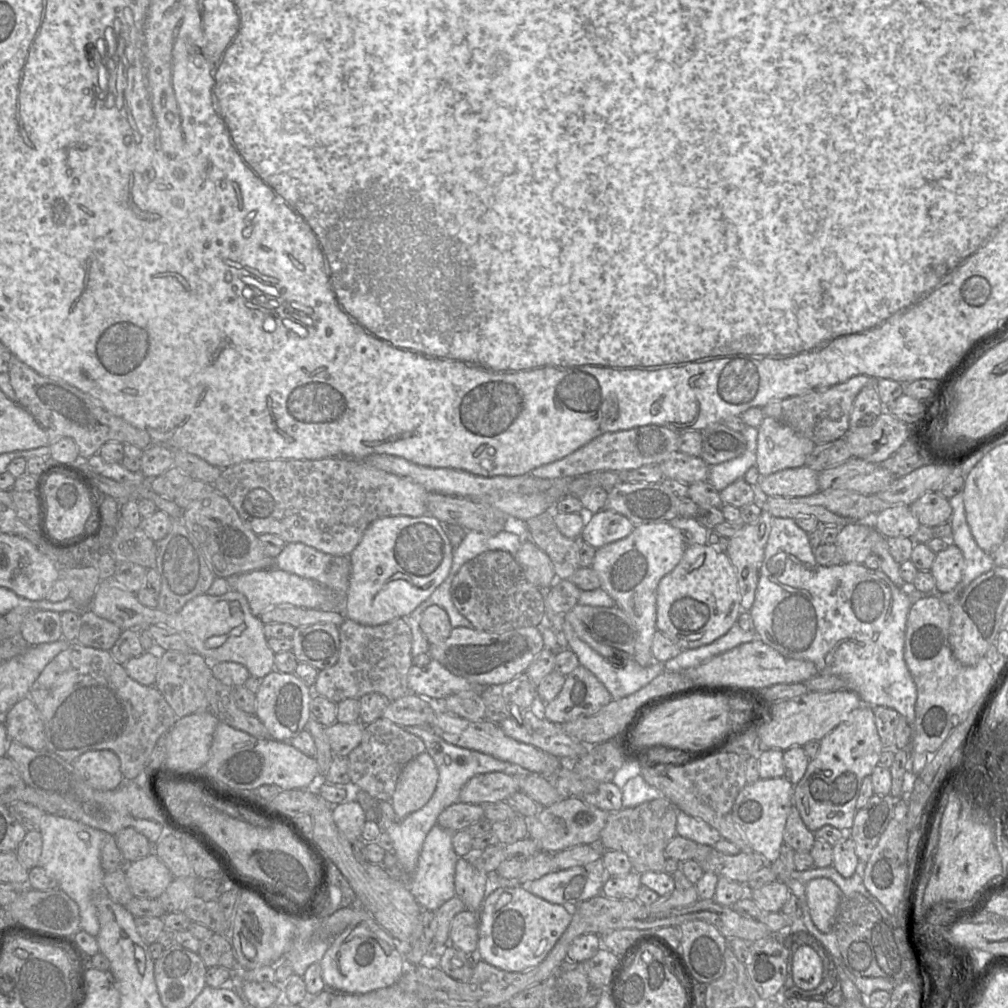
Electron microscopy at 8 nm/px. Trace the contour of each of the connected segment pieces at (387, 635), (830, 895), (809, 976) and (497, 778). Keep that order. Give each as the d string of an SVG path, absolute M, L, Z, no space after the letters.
M345 618L339 626L340 654L338 661L331 667L320 670L316 683L313 686L314 694L328 698L339 703L348 698L360 699L363 695L378 692L391 702L409 692L408 672L413 665L412 631L405 618L397 618L380 625L362 625L349 618Z
M819 877L805 884L805 894L814 925L823 933L831 932L843 898L842 891L832 880Z
M802 932L808 937L809 944L814 948L798 946L792 957L792 980L794 985L803 990L813 990L822 982L823 962L817 951L826 953L824 948L808 932Z
M504 772L478 774L462 787L459 802L480 805L505 801L518 790L518 783L512 775Z

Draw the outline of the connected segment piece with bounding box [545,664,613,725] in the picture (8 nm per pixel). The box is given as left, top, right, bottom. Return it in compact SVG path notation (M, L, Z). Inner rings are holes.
M580 664L565 677L559 694L545 706L545 718L562 725L590 716L611 702L612 697L596 676Z

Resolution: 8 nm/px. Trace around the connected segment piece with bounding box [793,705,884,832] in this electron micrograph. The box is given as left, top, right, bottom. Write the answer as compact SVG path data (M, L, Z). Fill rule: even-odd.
M868 705L852 711L847 720L821 739L817 755L810 759L793 793L793 803L810 831L815 832L825 825L843 832L852 828L863 779L872 774L883 751L874 710Z

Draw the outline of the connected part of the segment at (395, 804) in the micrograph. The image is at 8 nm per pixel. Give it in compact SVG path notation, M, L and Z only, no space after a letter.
M427 751L410 760L402 769L390 800L395 822L421 809L433 795L438 779L437 766Z

